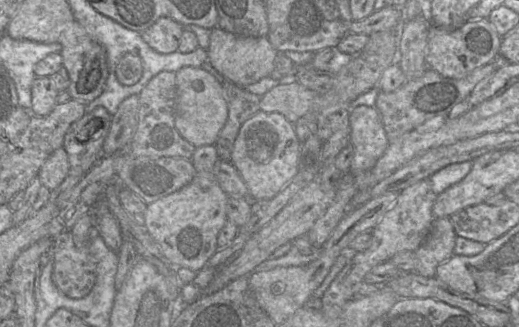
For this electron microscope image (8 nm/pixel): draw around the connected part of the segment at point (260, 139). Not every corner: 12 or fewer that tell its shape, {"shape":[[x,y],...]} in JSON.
{"shape":[[259,111],[242,125],[230,162],[254,200],[296,175],[293,123]]}

